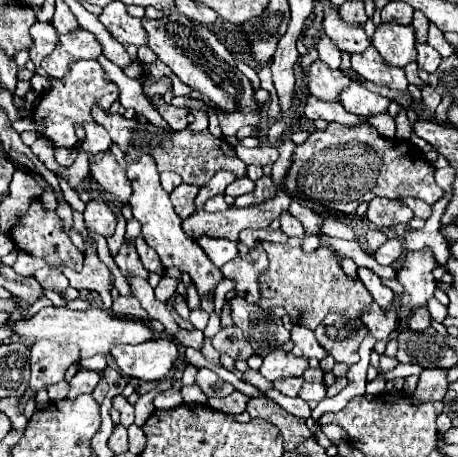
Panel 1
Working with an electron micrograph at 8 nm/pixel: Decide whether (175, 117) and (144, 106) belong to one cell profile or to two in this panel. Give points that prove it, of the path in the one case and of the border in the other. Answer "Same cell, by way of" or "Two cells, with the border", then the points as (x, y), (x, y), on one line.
Two cells, with the border (155, 107), (157, 112), (163, 117), (163, 120), (170, 126), (169, 130)

